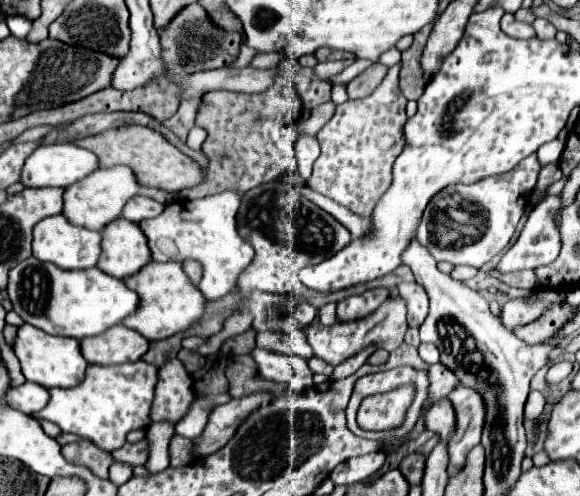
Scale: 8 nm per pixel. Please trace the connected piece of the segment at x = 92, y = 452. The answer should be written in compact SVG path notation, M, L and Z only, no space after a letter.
M75 441L75 443L67 443L61 447L65 459L69 459L71 463L83 463L85 467L89 467L97 477L107 479L109 477L109 467L113 463L111 453L99 449L97 445L93 445L91 441Z

